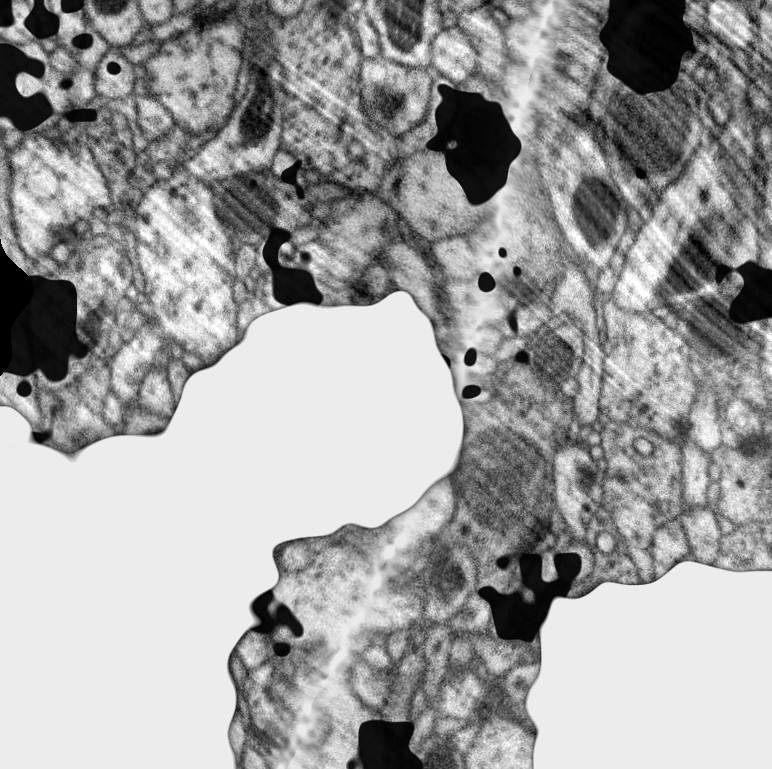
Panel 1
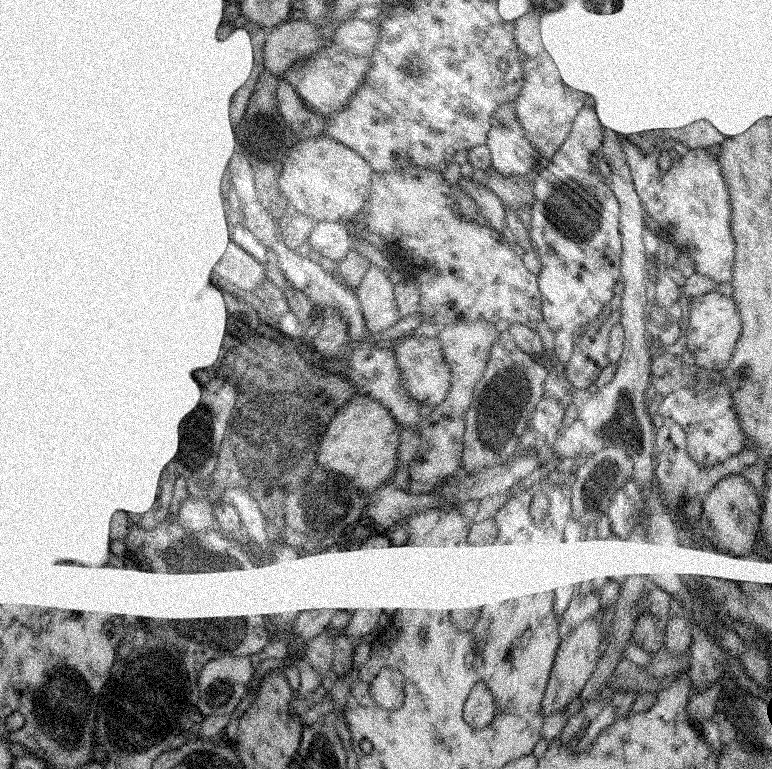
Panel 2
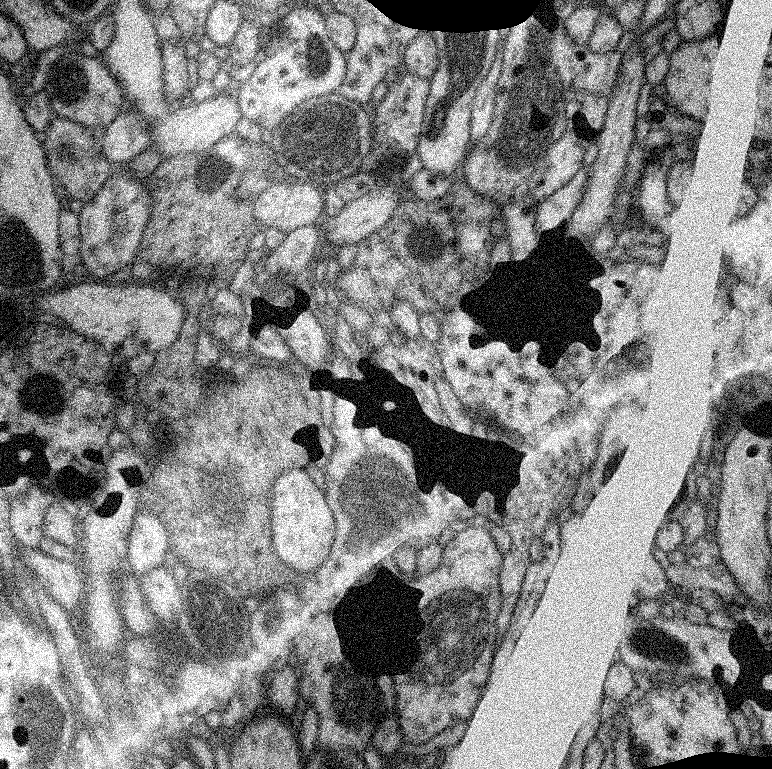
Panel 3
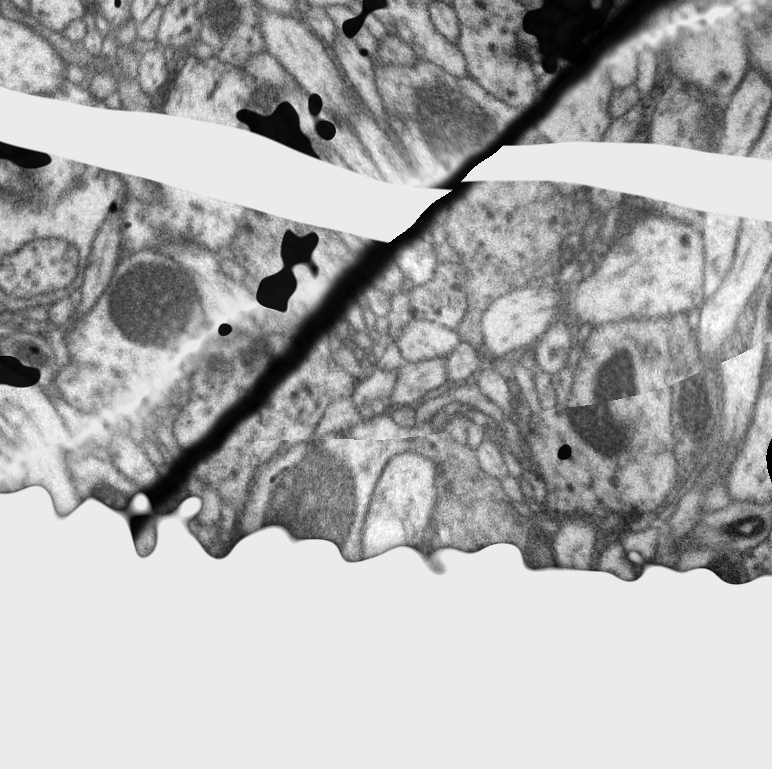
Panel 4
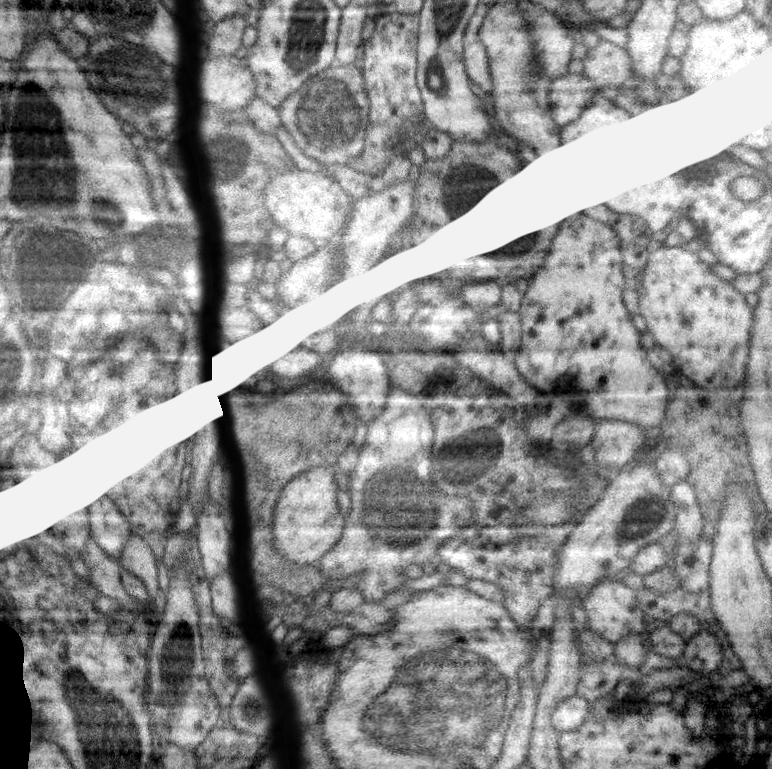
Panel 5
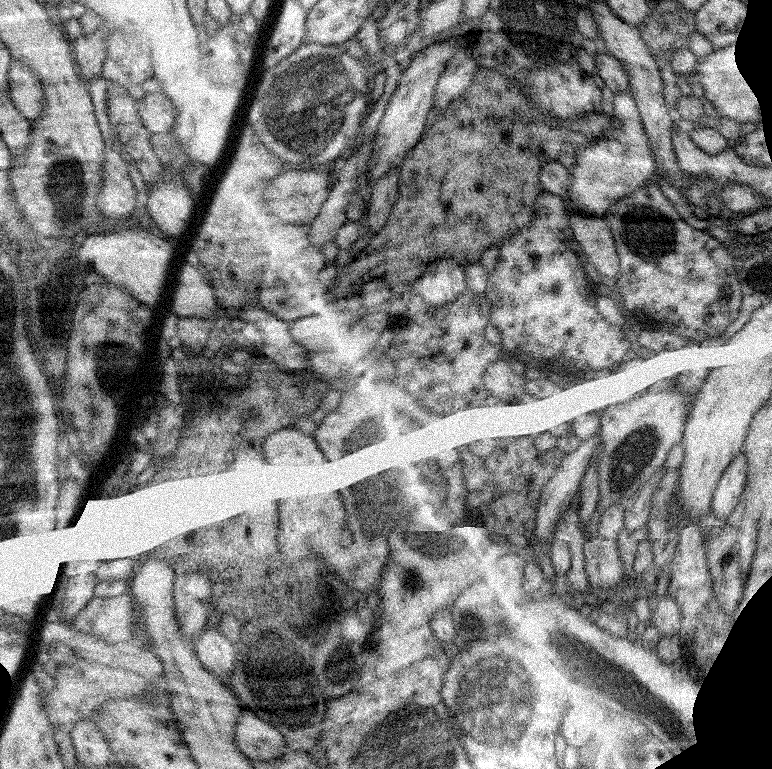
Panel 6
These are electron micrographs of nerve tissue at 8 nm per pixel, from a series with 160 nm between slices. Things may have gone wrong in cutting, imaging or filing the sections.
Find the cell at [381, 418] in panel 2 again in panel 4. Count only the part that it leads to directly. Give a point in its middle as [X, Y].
[399, 507]

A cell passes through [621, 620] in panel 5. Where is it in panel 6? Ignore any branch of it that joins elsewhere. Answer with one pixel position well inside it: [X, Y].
[601, 562]

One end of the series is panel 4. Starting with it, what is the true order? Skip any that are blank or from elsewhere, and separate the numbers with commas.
4, 6, 3, 5, 1, 2

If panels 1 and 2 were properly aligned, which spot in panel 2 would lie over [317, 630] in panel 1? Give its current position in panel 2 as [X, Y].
[437, 687]

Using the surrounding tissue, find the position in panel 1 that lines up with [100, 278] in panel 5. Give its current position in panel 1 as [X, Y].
[664, 338]

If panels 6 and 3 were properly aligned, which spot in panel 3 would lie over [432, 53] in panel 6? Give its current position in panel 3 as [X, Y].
[430, 155]

